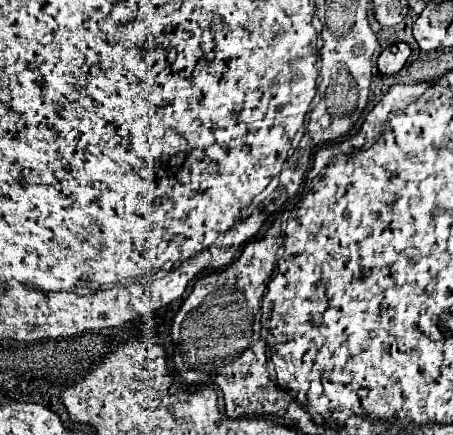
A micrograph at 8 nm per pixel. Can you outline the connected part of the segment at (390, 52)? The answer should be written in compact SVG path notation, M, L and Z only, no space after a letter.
M392 44L388 48L382 50L382 54L378 56L378 70L382 74L396 74L398 70L404 68L404 64L408 62L410 56L410 46L408 44Z

